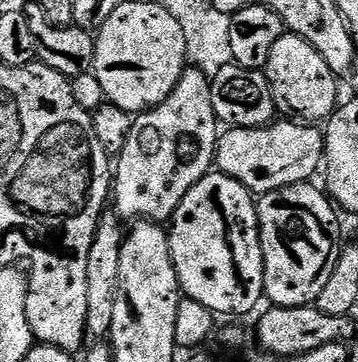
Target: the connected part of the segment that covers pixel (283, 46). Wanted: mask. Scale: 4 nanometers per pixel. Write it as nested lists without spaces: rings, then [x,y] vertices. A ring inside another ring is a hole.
[[[286,32],[274,44],[270,51],[270,60],[264,66],[264,75],[268,77],[270,92],[274,96],[274,104],[281,115],[287,116],[292,120],[299,120],[305,124],[320,124],[331,118],[332,114],[338,109],[336,105],[336,87],[338,85],[334,72],[326,65],[326,60],[322,60],[318,48],[306,40],[302,40],[291,32]]]

